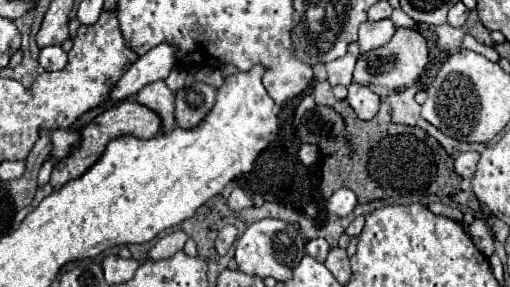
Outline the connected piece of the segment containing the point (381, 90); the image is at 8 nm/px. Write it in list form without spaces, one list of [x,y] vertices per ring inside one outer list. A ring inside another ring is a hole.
[[[396,29],[394,37],[386,45],[358,57],[354,69],[354,81],[370,87],[376,95],[384,99],[388,97],[388,93],[412,87],[418,81],[420,73],[426,69],[426,63],[428,63],[426,39],[414,29]]]

